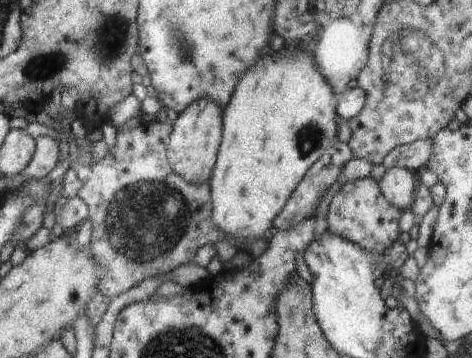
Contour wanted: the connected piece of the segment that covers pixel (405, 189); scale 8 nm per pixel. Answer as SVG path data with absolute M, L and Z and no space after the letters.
M391 167L386 170L378 185L387 202L403 212L412 206L417 183L415 172L401 167Z

